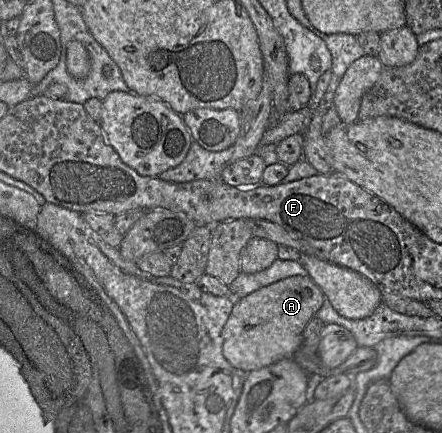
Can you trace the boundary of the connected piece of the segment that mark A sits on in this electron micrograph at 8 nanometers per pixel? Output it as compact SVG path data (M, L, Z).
M292 276L236 299L222 330L222 353L235 368L245 372L292 357L302 342L302 333L321 308L325 296L310 276Z

